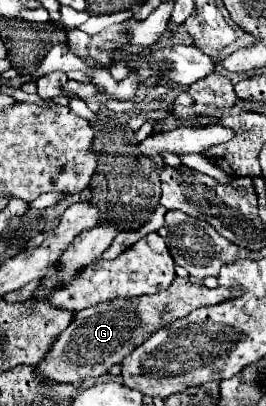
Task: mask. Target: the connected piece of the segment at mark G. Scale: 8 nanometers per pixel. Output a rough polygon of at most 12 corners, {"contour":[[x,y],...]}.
{"contour":[[176,277],[78,311],[36,373],[96,379],[154,331],[244,295]]}

